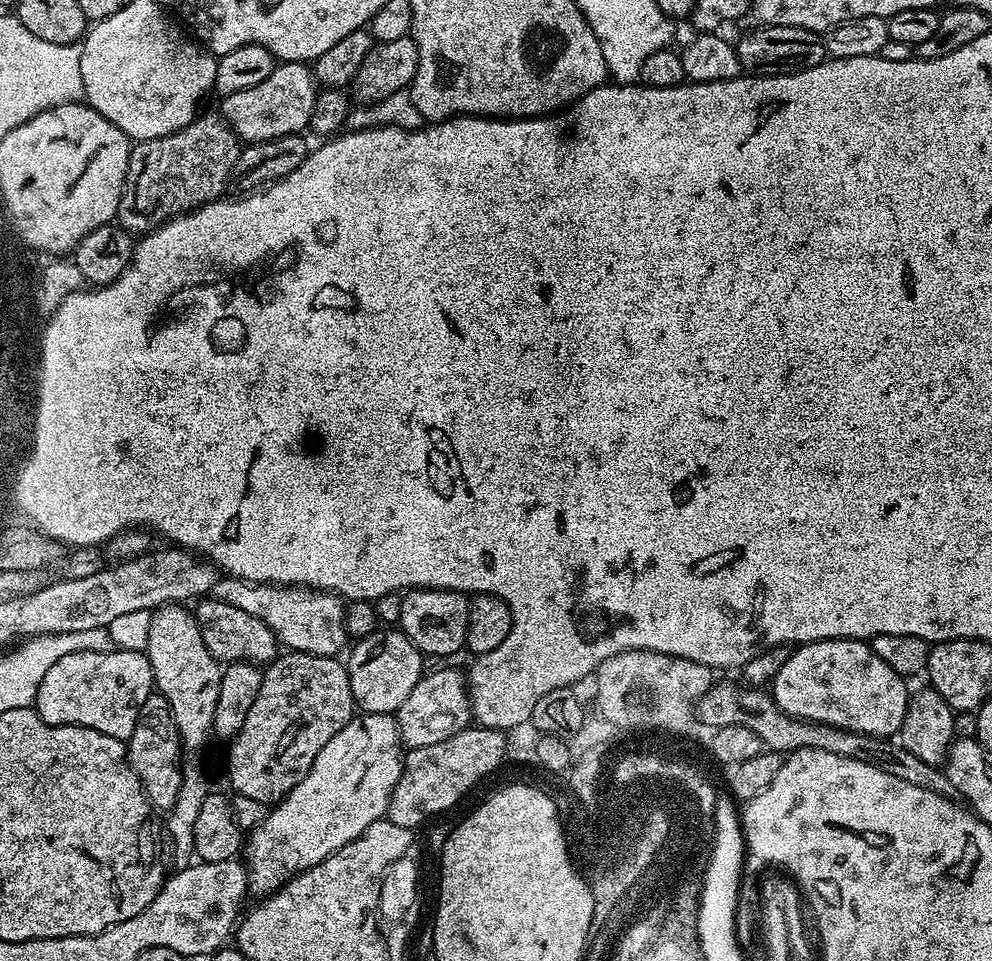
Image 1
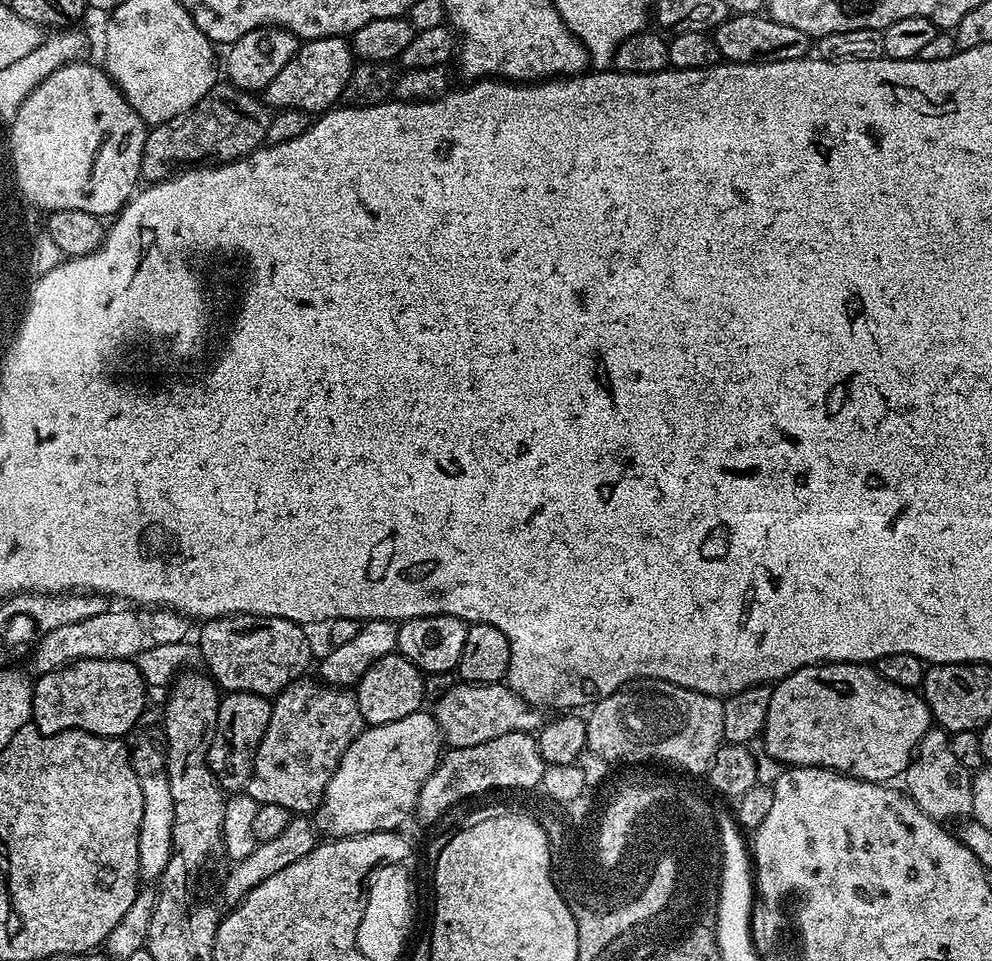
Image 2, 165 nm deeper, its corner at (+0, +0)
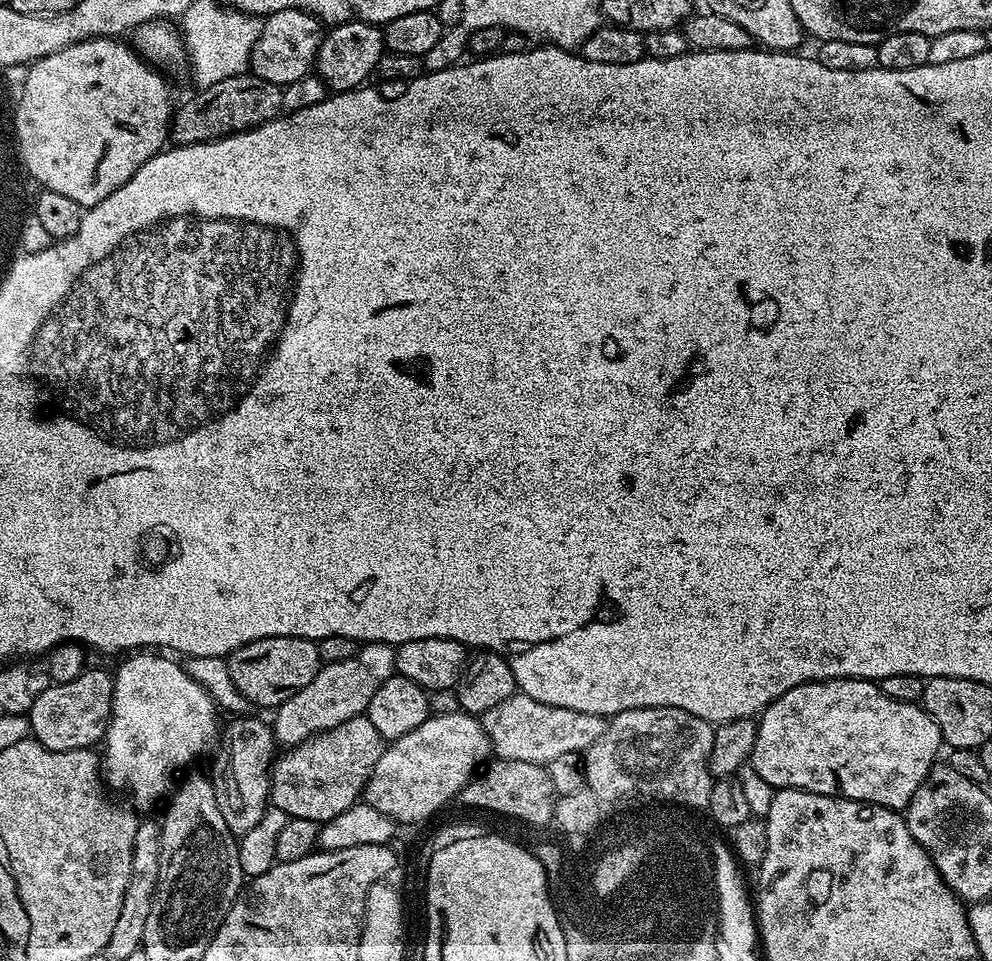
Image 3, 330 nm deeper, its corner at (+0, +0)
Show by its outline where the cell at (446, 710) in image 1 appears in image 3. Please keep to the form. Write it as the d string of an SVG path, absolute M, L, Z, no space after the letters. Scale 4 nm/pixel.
M517 694L506 698L506 702L498 702L498 706L490 706L490 710L482 713L482 723L491 751L499 759L547 766L561 754L587 752L589 746L604 733L606 720L603 716L555 708L529 696Z

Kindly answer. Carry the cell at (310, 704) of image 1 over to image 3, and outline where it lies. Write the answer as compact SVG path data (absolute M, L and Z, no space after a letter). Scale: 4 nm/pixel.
M358 715L350 718L348 721L342 722L340 725L334 726L332 729L326 729L317 734L308 737L300 744L291 745L287 749L285 756L277 755L270 769L270 804L271 807L282 810L290 818L306 818L313 820L315 824L325 824L330 818L338 818L338 814L342 814L342 810L350 810L350 806L354 806L364 794L364 787L368 785L370 774L374 770L374 766L378 762L378 758L384 752L386 747L385 741L378 734L378 730L374 730L374 722L368 720L367 715Z

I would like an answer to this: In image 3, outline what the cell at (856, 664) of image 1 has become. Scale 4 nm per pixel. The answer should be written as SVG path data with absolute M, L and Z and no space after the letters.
M815 680L809 684L794 686L794 690L786 690L786 694L779 696L763 712L759 713L750 763L754 770L775 790L797 788L803 792L845 796L851 800L865 800L867 804L880 804L884 808L904 810L914 798L918 786L922 786L922 782L927 778L932 765L937 763L939 756L936 755L939 754L940 748L942 749L942 741L938 722L934 722L934 718L930 718L930 714L925 712L920 704L894 702L894 698L886 698L886 694L882 694L879 683L870 680Z

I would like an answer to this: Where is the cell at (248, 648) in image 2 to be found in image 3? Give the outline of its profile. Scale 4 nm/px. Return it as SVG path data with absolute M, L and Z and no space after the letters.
M293 636L256 639L226 658L232 682L253 707L274 710L294 693L310 684L321 668L317 643Z

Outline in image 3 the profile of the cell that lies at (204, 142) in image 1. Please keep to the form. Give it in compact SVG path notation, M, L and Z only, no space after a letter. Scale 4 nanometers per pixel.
M251 74L222 78L209 88L199 89L184 105L175 109L170 129L173 145L199 144L211 139L221 140L239 132L249 132L251 128L262 126L277 119L282 112L281 85L266 82Z

